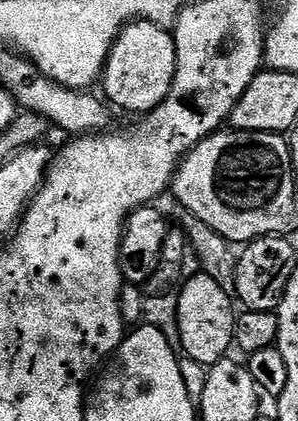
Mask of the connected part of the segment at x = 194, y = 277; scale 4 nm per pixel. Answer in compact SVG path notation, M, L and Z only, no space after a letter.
M205 273L191 274L183 285L179 297L179 341L182 343L185 358L197 363L213 365L231 354L230 351L234 347L234 320L236 318L234 307L236 308L235 300L230 299L228 293L224 293L224 289L220 289L220 285L212 281L212 277L208 277Z

